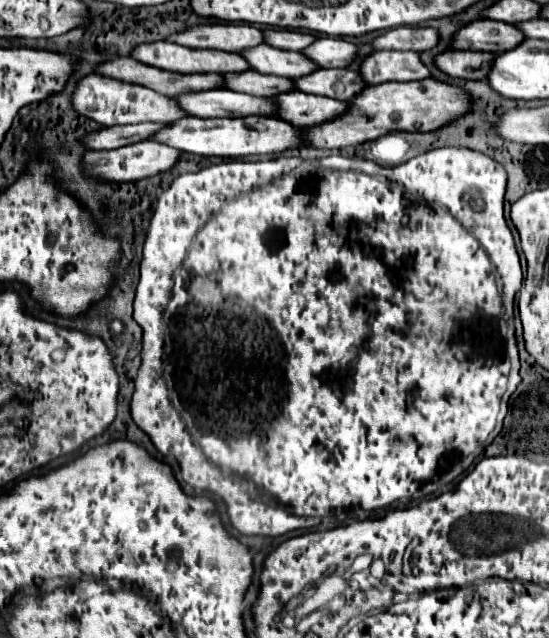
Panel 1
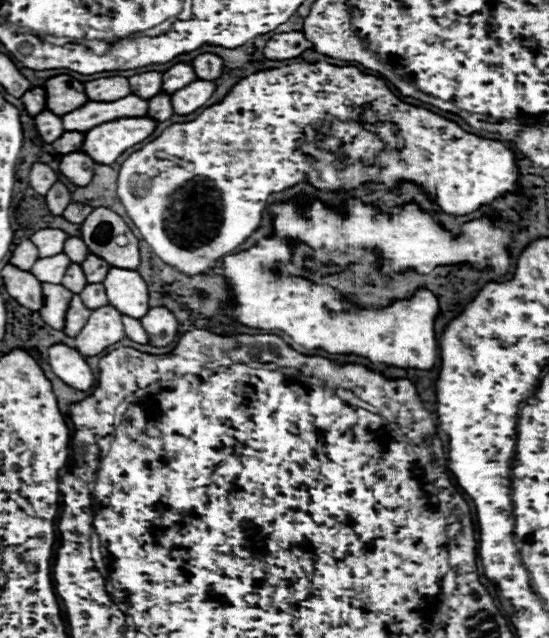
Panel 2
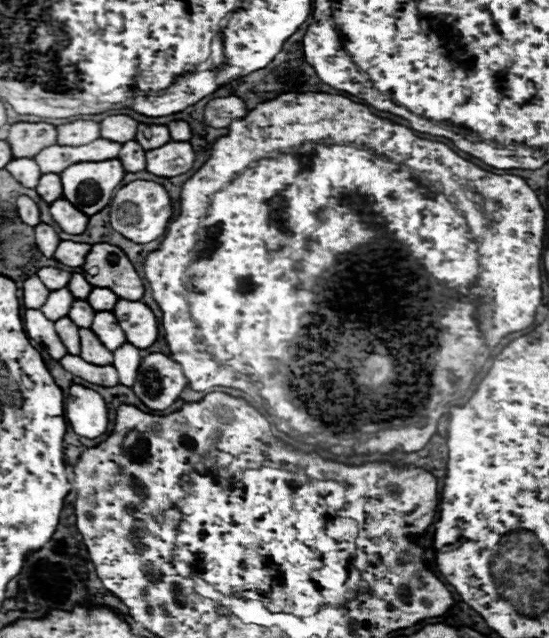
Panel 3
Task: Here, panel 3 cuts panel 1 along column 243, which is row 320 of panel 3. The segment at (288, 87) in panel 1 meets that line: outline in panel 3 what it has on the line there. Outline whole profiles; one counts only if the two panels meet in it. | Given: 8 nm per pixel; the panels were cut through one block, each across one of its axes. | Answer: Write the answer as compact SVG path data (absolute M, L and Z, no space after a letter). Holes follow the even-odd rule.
M74 300L70 314L74 324L78 324L80 328L90 328L92 318L94 318L94 308L88 304L88 300Z

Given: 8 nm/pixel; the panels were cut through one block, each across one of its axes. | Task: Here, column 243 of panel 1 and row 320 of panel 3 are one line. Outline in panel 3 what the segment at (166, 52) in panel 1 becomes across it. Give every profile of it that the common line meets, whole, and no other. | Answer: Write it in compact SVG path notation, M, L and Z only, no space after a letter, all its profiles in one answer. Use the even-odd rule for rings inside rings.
M60 318L56 320L56 332L62 340L62 344L66 346L68 354L78 354L80 352L80 336L78 336L78 326L68 318Z

